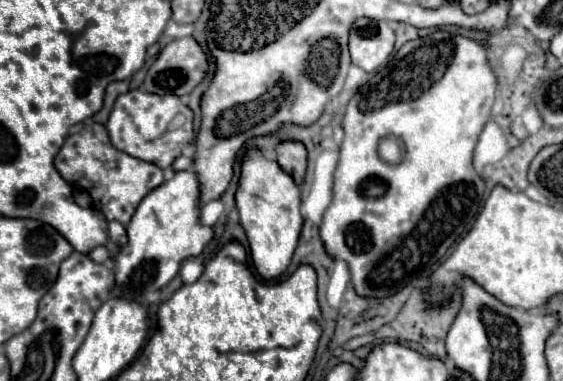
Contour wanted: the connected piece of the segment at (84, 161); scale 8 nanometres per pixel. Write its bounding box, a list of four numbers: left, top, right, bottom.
[54,123,164,225]

